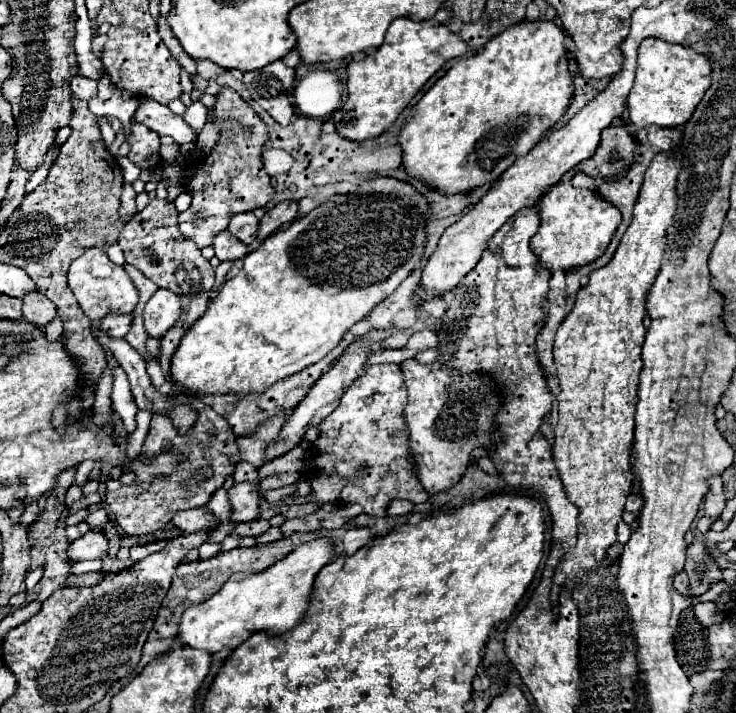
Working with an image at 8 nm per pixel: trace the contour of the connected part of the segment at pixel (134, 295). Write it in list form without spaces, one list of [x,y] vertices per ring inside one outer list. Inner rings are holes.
[[[89,248],[89,252],[73,260],[69,268],[69,288],[75,294],[85,316],[93,322],[105,318],[109,312],[133,312],[139,300],[139,292],[133,280],[129,280],[125,268],[113,264],[101,248]]]

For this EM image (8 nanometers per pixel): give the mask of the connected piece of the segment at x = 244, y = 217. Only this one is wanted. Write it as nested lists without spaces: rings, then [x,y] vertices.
[[[243,212],[233,216],[233,220],[229,222],[229,232],[233,236],[237,236],[241,242],[251,244],[257,238],[257,216],[253,212]]]

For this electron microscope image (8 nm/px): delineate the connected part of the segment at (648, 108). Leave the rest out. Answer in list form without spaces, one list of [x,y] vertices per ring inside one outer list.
[[[645,38],[639,46],[637,74],[633,88],[627,96],[629,120],[637,128],[647,126],[681,126],[685,124],[705,90],[711,84],[711,64],[703,54],[697,54],[691,48],[669,44],[659,38]]]

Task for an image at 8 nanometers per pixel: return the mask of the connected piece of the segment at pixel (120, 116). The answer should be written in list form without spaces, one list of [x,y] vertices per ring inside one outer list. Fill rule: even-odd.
[[[115,90],[113,98],[109,100],[101,100],[99,96],[93,96],[89,100],[89,112],[93,112],[95,116],[115,116],[124,126],[125,140],[119,148],[117,158],[125,157],[130,152],[129,137],[135,108],[137,108],[137,96],[123,90]]]

